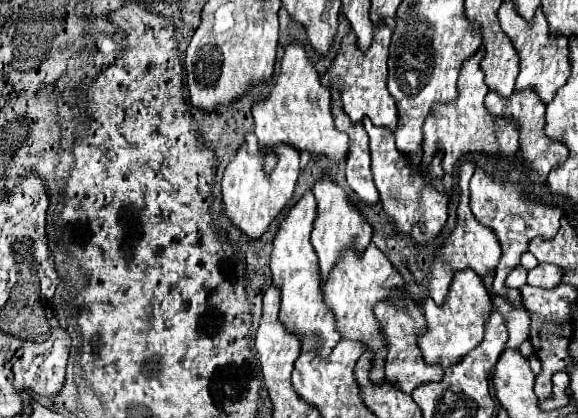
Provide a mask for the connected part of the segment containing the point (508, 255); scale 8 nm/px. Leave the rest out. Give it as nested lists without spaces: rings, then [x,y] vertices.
[[[476,169],[476,173],[470,179],[470,209],[476,217],[476,221],[480,221],[482,225],[486,225],[494,231],[494,235],[498,237],[500,247],[502,247],[502,259],[500,259],[500,265],[496,267],[496,277],[492,283],[494,297],[504,297],[514,309],[524,309],[522,295],[516,289],[506,287],[504,281],[506,281],[508,273],[518,267],[520,255],[528,251],[528,243],[534,237],[554,237],[558,233],[562,209],[528,201],[526,195],[522,193],[520,185],[512,183],[510,179],[492,177],[484,169]]]

